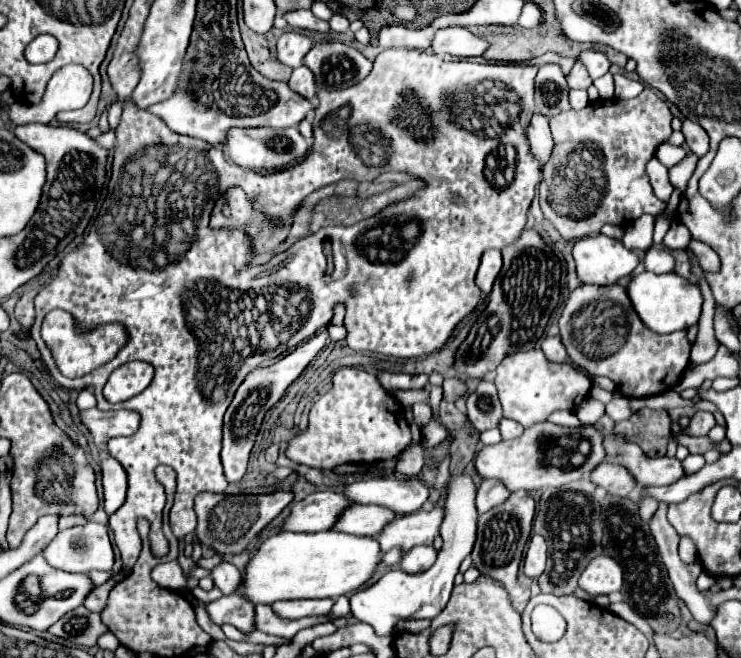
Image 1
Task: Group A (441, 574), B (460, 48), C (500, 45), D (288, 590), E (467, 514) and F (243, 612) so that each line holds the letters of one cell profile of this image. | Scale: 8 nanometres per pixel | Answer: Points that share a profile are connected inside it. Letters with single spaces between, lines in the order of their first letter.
A E
B
C
D
F

